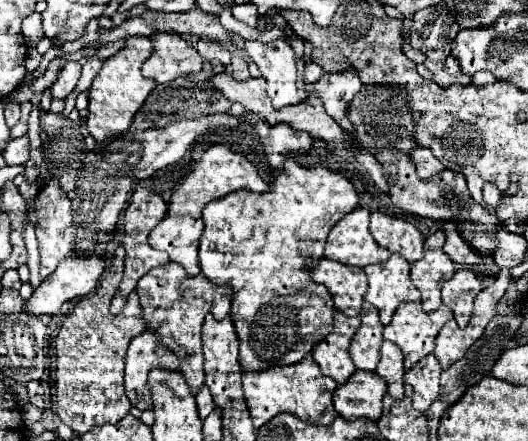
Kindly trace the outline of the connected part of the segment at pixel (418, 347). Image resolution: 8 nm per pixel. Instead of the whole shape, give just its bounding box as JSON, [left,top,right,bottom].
[384,302,452,370]

